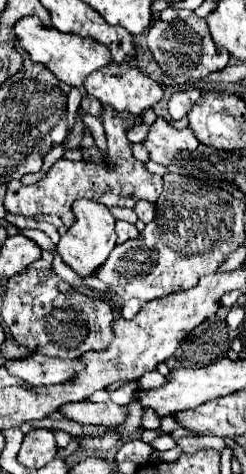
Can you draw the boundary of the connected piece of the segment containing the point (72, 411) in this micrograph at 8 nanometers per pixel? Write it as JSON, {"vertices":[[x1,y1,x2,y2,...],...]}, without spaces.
{"vertices":[[91,401,69,403,69,405,63,405,59,411,65,413,69,419,79,421,79,423,93,423,93,425,107,425,107,427,123,425,129,417,127,407,115,405,113,401,107,401,107,403,91,403]]}

